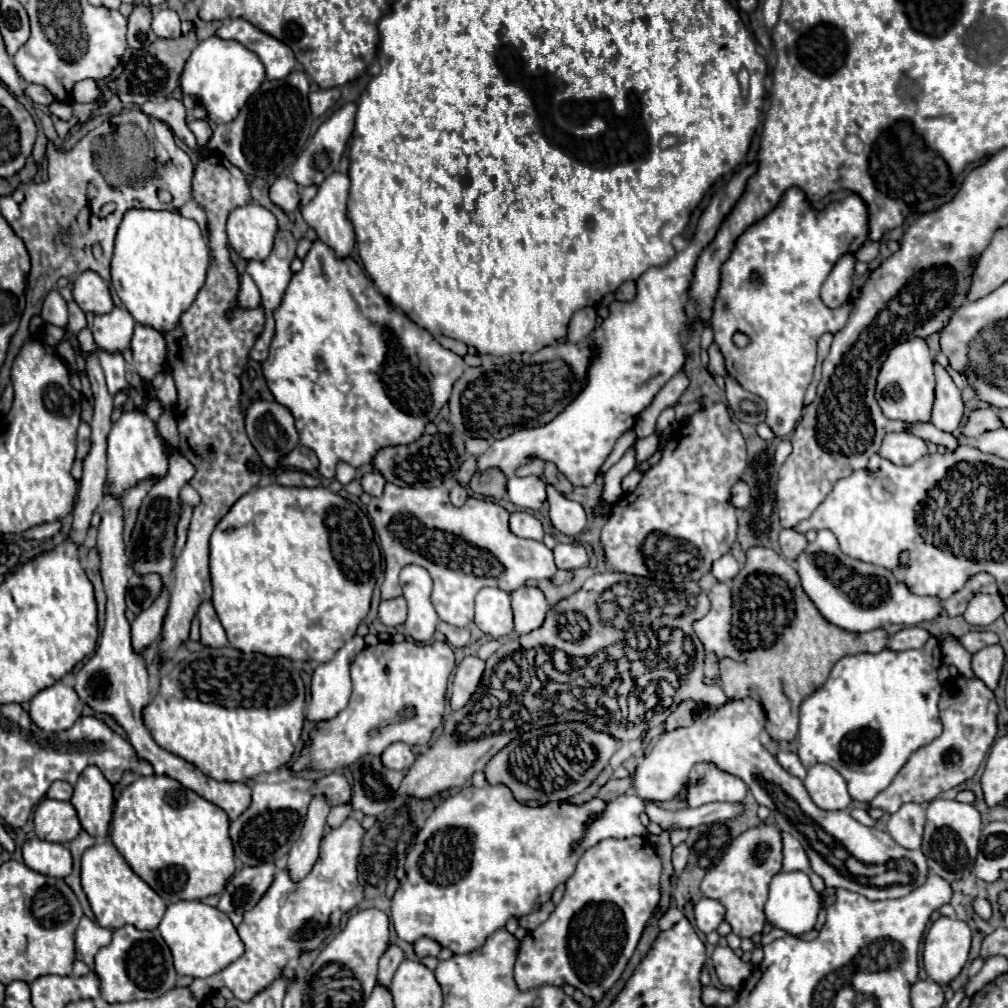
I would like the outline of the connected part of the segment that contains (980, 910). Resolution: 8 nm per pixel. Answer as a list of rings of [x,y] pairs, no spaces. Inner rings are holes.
[[[974,898],[972,908],[974,908],[974,912],[976,912],[982,920],[990,920],[990,916],[992,916],[992,906],[990,906],[990,902],[988,902],[986,898]]]

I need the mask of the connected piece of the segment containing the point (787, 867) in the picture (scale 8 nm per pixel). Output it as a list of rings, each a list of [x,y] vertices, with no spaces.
[[[782,834],[782,842],[784,842],[784,872],[794,872],[794,870],[808,870],[810,862],[808,856],[804,854],[804,846],[800,846],[800,842],[796,842],[796,838],[792,838],[790,834]]]

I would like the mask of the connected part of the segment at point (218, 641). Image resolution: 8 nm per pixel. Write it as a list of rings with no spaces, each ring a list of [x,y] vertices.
[[[204,602],[200,606],[198,618],[200,618],[200,642],[202,642],[202,646],[220,648],[220,646],[228,644],[224,628],[222,628],[222,624],[212,608],[212,602]]]

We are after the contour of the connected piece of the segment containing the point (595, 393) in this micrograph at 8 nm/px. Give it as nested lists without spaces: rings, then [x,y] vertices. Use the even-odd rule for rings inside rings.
[[[756,162],[734,172],[724,190],[714,194],[710,206],[702,212],[690,246],[678,252],[668,264],[650,268],[636,280],[638,294],[632,304],[618,300],[610,304],[610,316],[594,330],[594,346],[598,356],[592,360],[588,368],[588,384],[576,400],[550,424],[532,430],[518,430],[504,440],[492,442],[490,448],[478,456],[478,470],[498,468],[506,478],[510,478],[520,466],[538,458],[558,464],[558,470],[574,486],[590,486],[594,482],[598,468],[606,462],[616,440],[634,428],[640,412],[652,404],[662,386],[684,366],[686,354],[680,334],[686,328],[684,308],[688,304],[686,292],[692,280],[694,264],[704,246],[708,246],[708,242],[716,236],[720,222],[732,212],[732,206],[740,200],[740,194],[744,194],[744,186],[754,172]]]

